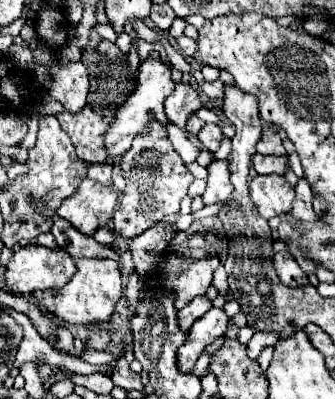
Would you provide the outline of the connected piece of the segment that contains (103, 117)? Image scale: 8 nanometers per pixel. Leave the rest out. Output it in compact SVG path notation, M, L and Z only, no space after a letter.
M102 42L96 50L92 52L82 52L82 62L90 70L90 94L88 94L88 104L82 112L78 114L58 114L58 122L62 130L72 138L72 144L76 148L76 156L84 162L98 162L102 164L106 160L106 150L102 146L104 134L110 128L110 122L118 110L118 106L126 100L130 90L134 90L134 82L138 76L138 66L140 58L136 54L136 48L132 48L130 56L122 54L116 44Z

